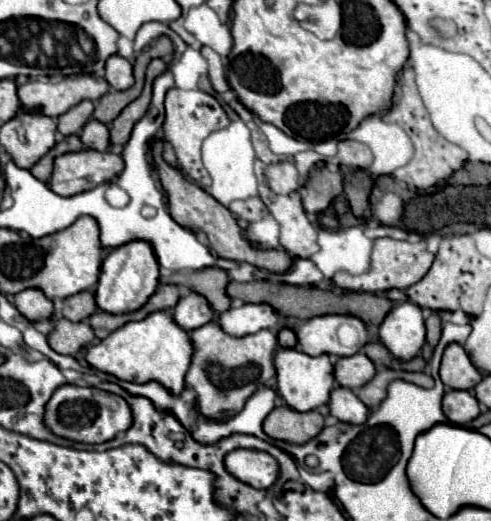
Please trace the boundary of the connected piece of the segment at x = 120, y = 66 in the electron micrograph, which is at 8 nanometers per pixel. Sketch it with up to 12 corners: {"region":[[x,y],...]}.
{"region":[[115,54],[107,60],[105,80],[115,90],[135,82],[133,66]]}

